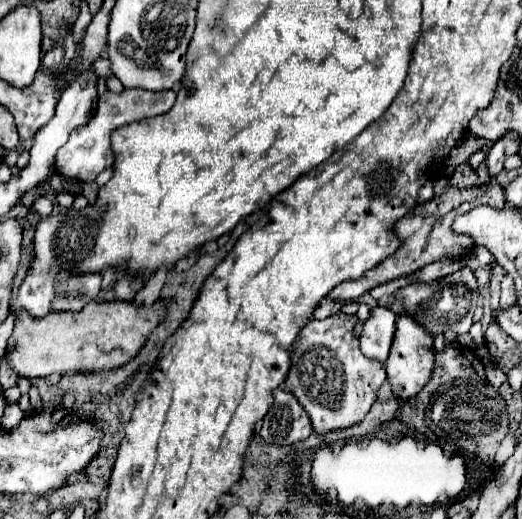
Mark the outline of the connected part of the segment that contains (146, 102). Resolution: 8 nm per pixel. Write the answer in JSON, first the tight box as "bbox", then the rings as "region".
{"bbox":[56,88,176,182],"region":[[[126,88],[122,92],[112,92],[106,90],[102,96],[96,100],[96,110],[92,118],[76,128],[70,134],[70,140],[58,150],[56,154],[56,172],[78,182],[92,182],[102,170],[110,168],[114,164],[114,156],[110,150],[110,132],[118,126],[124,126],[134,120],[142,120],[148,116],[164,114],[172,108],[176,102],[176,92],[174,90],[162,90],[162,92],[150,92],[142,88]]]}

